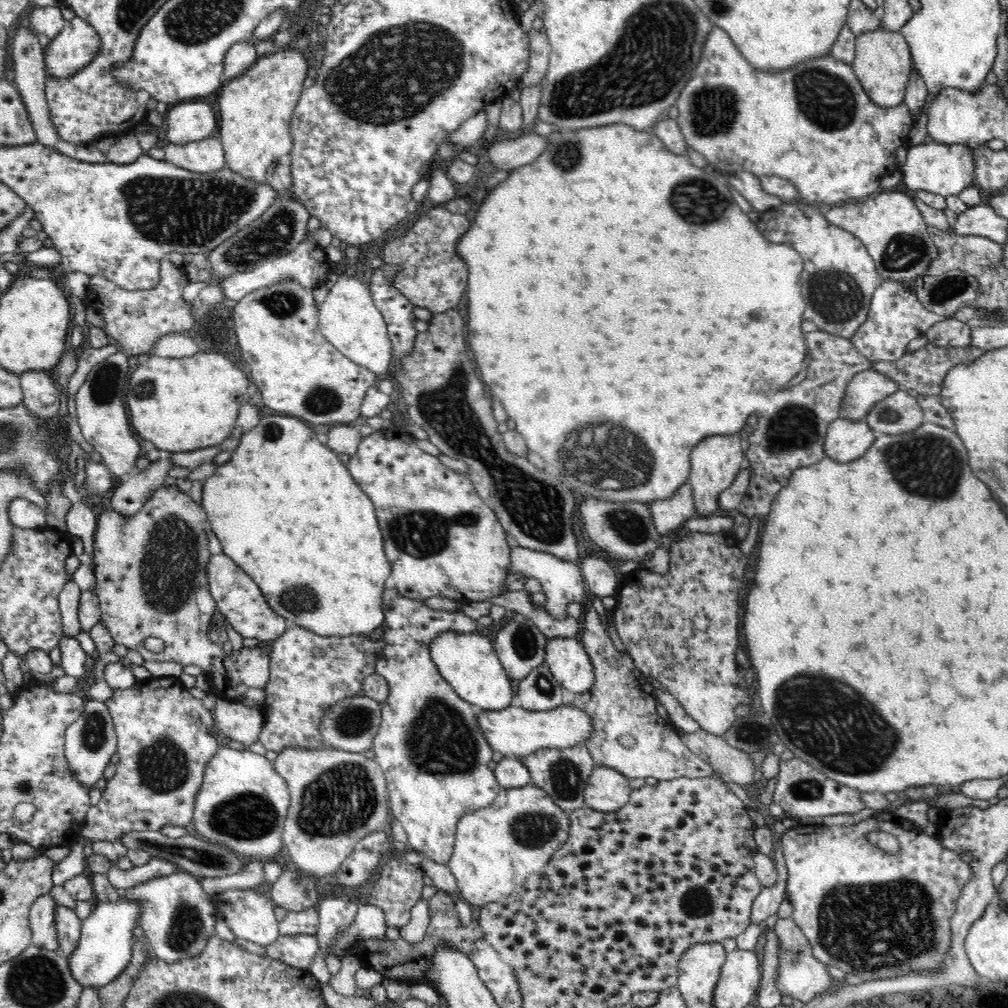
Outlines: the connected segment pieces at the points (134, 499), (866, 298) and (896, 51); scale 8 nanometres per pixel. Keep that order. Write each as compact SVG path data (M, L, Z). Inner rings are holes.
M167 455L150 465L142 472L138 472L122 480L118 487L114 488L114 494L110 500L110 506L116 513L124 516L136 514L144 503L164 486L169 472L174 468L172 459Z
M799 199L797 203L794 205L794 203L783 201L780 206L761 212L756 221L757 227L770 242L789 244L802 257L800 290L802 290L802 297L806 303L806 310L802 317L814 322L820 331L842 336L844 339L852 339L859 332L860 326L866 322L870 304L872 304L872 294L876 286L882 282L883 277L876 270L876 263L869 255L867 248L859 238L856 238L856 235L835 224L830 224L824 217L823 207L807 204Z
M878 26L876 30L856 34L856 52L851 66L872 102L882 108L890 108L905 102L908 78L913 66L912 58L910 47L902 33L890 32L883 26Z

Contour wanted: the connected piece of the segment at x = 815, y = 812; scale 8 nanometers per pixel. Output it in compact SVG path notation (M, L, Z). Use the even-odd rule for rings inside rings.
M800 758L780 761L779 773L773 792L773 801L781 806L785 815L792 819L824 819L825 815L854 815L866 808L860 792L828 778L808 762Z

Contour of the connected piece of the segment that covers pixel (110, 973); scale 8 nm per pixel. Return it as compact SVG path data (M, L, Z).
M120 898L115 902L95 902L92 912L89 916L82 920L80 926L80 940L77 950L69 958L70 971L74 975L74 979L82 985L82 988L92 987L100 988L118 978L118 974L122 974L122 970L126 970L126 966L131 964L133 956L133 944L137 938L134 939L134 932L132 930L138 929L138 918L140 918L140 905L134 899Z

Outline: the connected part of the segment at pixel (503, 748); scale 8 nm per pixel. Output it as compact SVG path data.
M562 705L552 710L540 712L529 711L522 707L508 706L504 710L482 710L473 706L476 711L478 730L484 731L490 747L497 756L526 757L536 750L551 748L552 750L566 750L574 746L584 746L588 736L592 734L592 719L590 715L578 709L576 705Z

